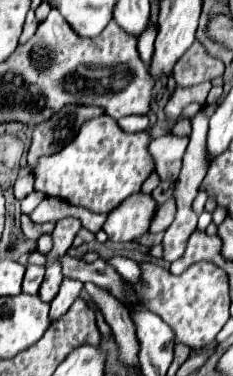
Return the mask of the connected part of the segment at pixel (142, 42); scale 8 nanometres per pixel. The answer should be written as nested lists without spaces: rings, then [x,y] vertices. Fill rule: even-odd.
[[[148,27],[148,31],[144,31],[142,35],[140,35],[140,39],[138,39],[138,53],[140,53],[140,57],[142,57],[142,61],[146,63],[146,65],[150,65],[150,61],[152,61],[152,53],[154,53],[154,39],[156,39],[157,30],[155,27]]]

